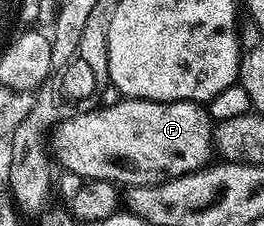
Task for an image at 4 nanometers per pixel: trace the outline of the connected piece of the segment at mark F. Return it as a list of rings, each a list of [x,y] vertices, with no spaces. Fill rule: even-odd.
[[[123,98],[118,100],[112,106],[100,105],[98,108],[85,112],[84,115],[73,116],[71,119],[65,119],[50,131],[49,134],[49,150],[53,155],[54,161],[60,162],[62,169],[69,173],[76,173],[77,176],[84,180],[96,178],[97,180],[105,180],[106,182],[114,182],[116,184],[125,185],[128,188],[137,186],[157,186],[161,182],[168,182],[182,174],[188,174],[194,170],[201,169],[202,166],[208,165],[209,159],[212,157],[213,147],[211,144],[211,132],[213,123],[210,114],[198,102],[146,102],[140,98]]]

